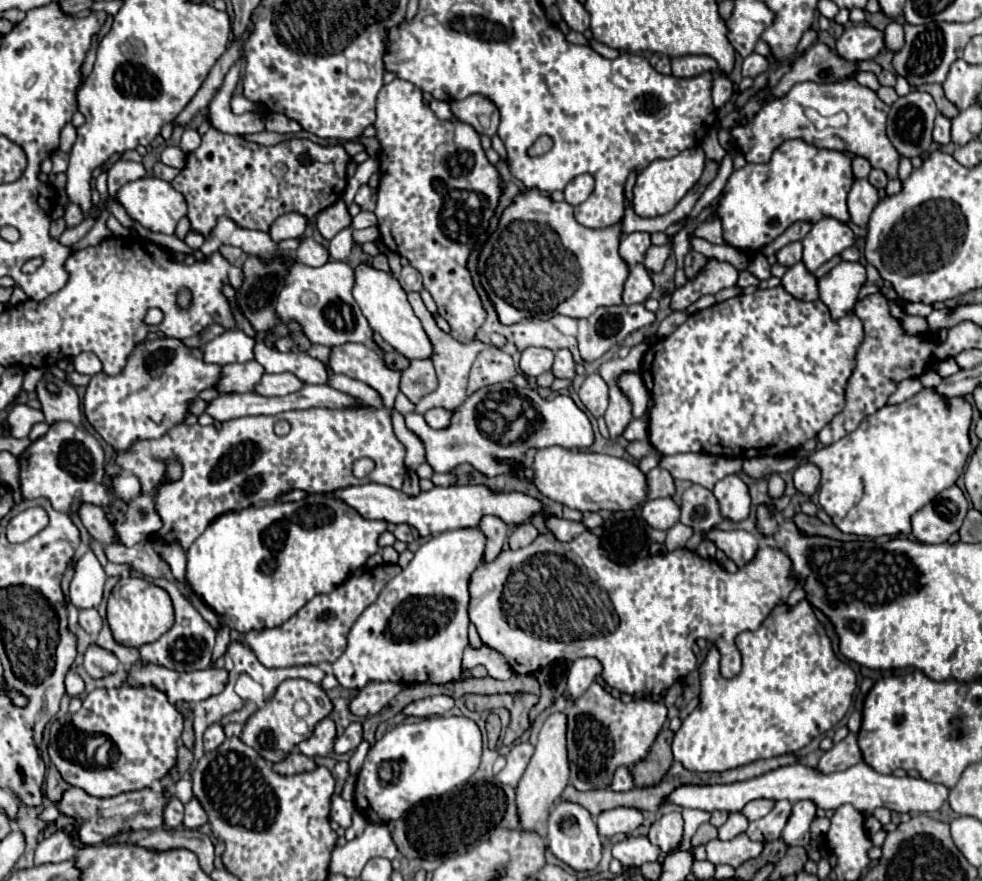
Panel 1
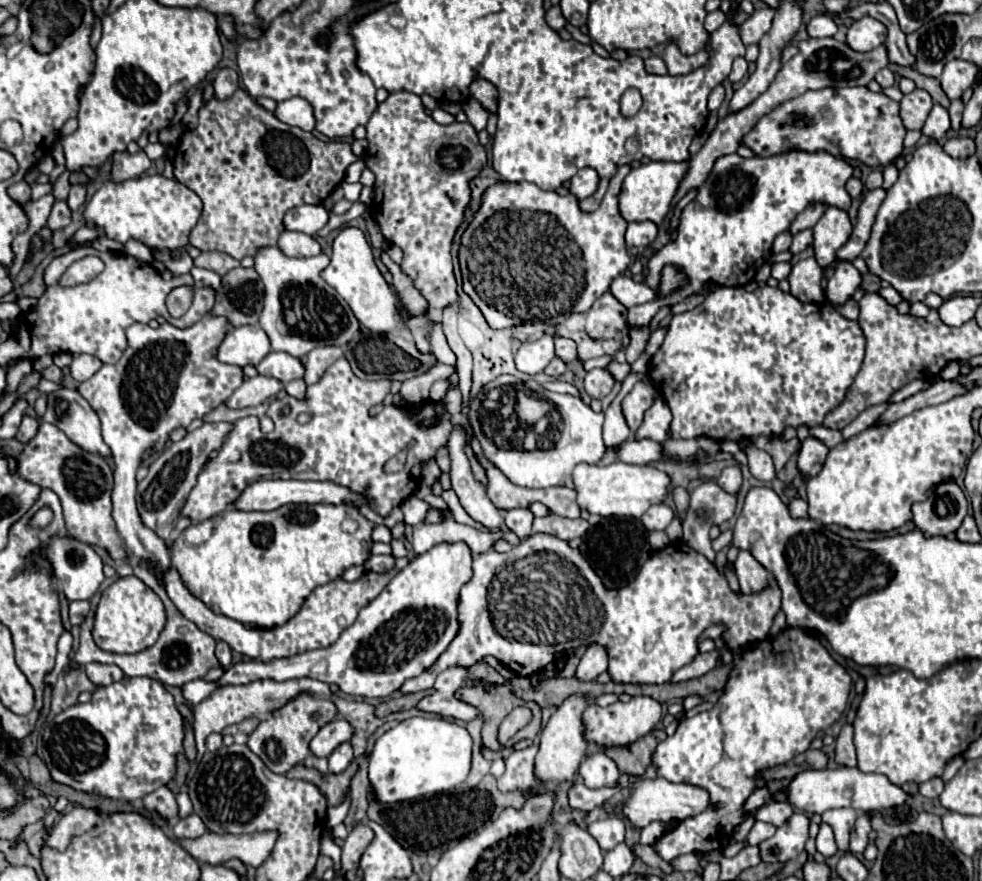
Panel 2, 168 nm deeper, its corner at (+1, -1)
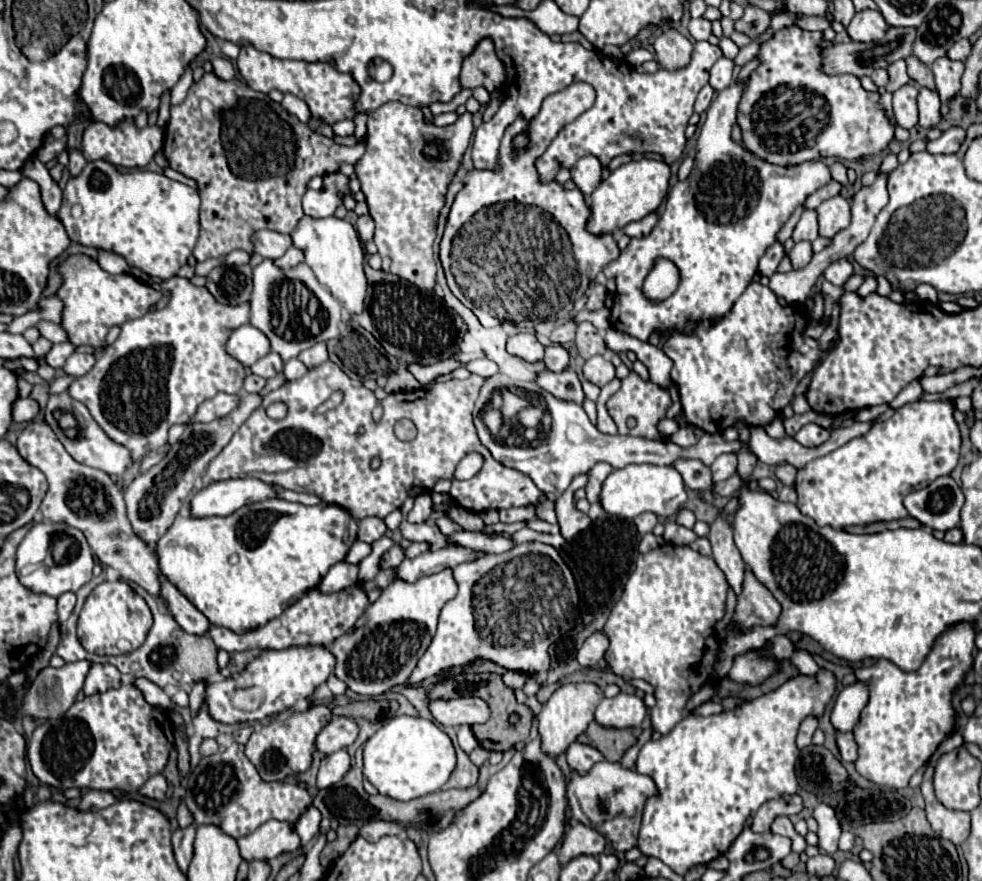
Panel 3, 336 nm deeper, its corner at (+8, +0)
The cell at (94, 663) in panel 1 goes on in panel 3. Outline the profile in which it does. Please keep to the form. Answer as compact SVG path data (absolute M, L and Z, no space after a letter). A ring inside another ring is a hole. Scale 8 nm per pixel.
M97 663L97 665L91 665L89 677L85 679L83 693L85 695L103 693L103 691L119 687L119 685L121 685L121 673L113 665L109 665L109 663L103 663L103 665Z

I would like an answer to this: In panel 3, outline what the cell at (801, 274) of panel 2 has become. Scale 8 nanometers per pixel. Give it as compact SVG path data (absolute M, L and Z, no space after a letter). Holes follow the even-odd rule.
M799 241L795 243L795 247L789 251L789 259L793 263L793 269L801 269L805 267L813 257L813 249L811 249L811 243L809 241Z

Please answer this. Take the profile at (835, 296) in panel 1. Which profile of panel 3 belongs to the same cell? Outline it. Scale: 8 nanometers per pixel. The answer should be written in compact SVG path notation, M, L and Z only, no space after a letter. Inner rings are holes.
M839 259L839 261L833 261L827 269L825 269L825 279L827 281L831 281L833 285L843 285L849 277L851 277L851 273L853 273L853 267L851 267L851 263L847 261L847 259Z

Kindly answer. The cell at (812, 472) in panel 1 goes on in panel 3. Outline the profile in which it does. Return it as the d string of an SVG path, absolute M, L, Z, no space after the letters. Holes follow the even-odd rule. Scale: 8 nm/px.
M807 423L795 433L795 441L799 441L805 447L817 447L817 445L825 443L829 439L829 435L831 435L831 429L825 429L817 423Z

